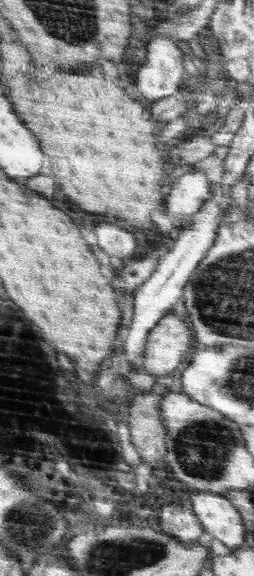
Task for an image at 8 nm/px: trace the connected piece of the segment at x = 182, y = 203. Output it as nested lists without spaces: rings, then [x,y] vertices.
[[[192,170],[173,180],[165,197],[166,213],[192,216],[210,198],[211,183],[205,172]]]

